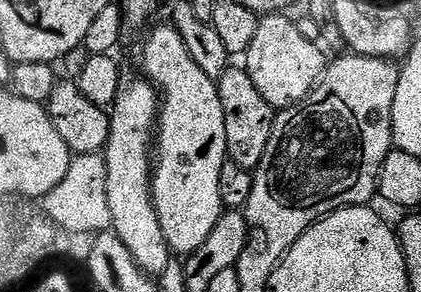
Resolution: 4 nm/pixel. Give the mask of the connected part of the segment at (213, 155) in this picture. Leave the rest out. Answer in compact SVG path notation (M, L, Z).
M172 23L158 24L147 33L149 36L145 38L144 49L140 52L143 75L156 85L162 97L158 127L154 132L152 201L169 248L176 254L190 254L198 250L198 246L202 246L206 238L210 238L210 230L214 230L218 218L226 210L222 194L218 190L218 178L222 175L222 166L228 160L226 122L222 114L222 98L216 89L217 81L211 80L206 70L202 70L202 66L198 66L198 62L190 58L190 50L186 50L182 34L178 34Z

